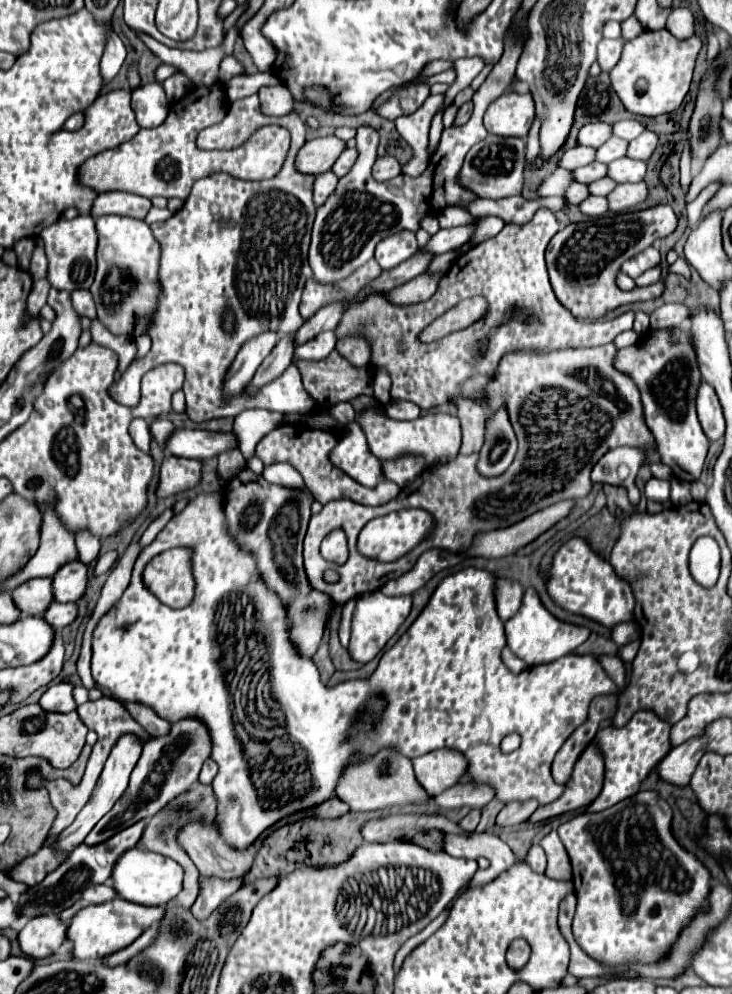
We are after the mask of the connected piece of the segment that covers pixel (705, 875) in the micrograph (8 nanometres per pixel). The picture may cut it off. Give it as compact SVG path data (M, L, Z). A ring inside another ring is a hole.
M643 791L625 801L599 811L573 817L559 827L559 837L571 857L573 885L577 895L577 913L573 935L579 947L605 967L623 967L633 963L655 963L667 959L683 929L697 913L709 911L711 873L687 849L683 849L671 831L673 809L655 791Z

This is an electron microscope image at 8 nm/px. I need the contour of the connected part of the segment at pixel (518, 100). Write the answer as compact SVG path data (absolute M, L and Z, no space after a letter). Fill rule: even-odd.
M503 93L485 111L485 129L499 137L527 137L535 117L531 93Z

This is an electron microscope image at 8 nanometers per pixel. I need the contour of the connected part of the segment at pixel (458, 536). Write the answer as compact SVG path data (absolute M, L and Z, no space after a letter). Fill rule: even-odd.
M613 343L591 349L559 349L551 353L537 353L533 349L507 353L485 387L483 405L481 401L463 395L451 399L451 403L457 405L457 415L463 427L461 453L465 457L457 455L445 465L427 469L415 483L401 489L397 499L389 501L387 505L363 507L349 499L339 499L327 503L321 513L311 517L303 549L309 585L321 593L327 593L341 605L351 597L377 591L383 587L385 579L397 579L411 571L419 555L427 549L437 547L449 553L459 553L469 549L475 533L479 531L507 527L563 499L583 499L591 491L589 475L595 461L599 461L599 457L613 447L643 447L649 451L647 463L657 463L659 457L653 453L653 439L641 415L641 397L633 381L613 369L615 353L617 349ZM499 407L505 407L509 413L519 449L505 475L485 479L477 473L475 461L485 441L485 427L491 419L489 413ZM407 507L419 507L431 513L435 519L435 529L415 549L393 563L363 557L357 549L357 537L365 523ZM333 529L343 529L349 539L349 561L337 567L335 563L321 559L319 553L321 539ZM327 569L335 569L341 579L331 585L325 583L323 573Z

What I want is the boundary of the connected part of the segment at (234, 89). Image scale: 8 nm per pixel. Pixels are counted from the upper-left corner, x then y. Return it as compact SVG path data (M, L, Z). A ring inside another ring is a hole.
M273 71L264 73L255 73L255 75L239 75L233 77L233 81L227 83L227 97L229 101L235 101L239 97L247 97L249 93L257 93L263 86L275 86L280 84L276 75L271 74Z

